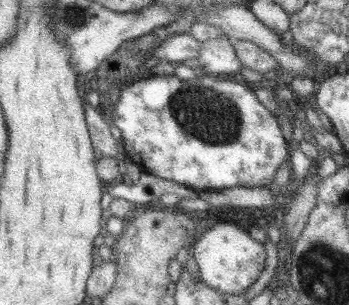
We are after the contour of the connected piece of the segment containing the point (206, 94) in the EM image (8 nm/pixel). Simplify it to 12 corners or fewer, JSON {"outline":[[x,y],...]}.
{"outline":[[173,74],[112,105],[124,155],[201,191],[291,153],[239,78]]}

